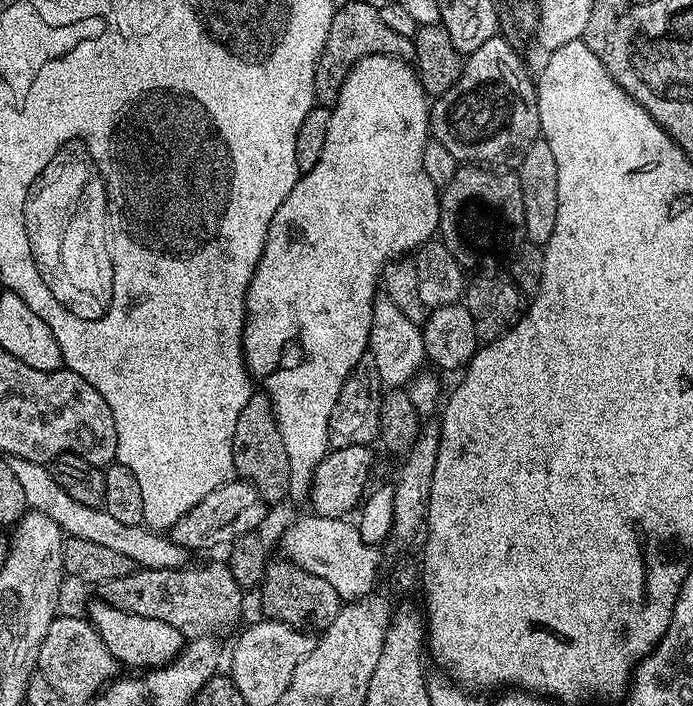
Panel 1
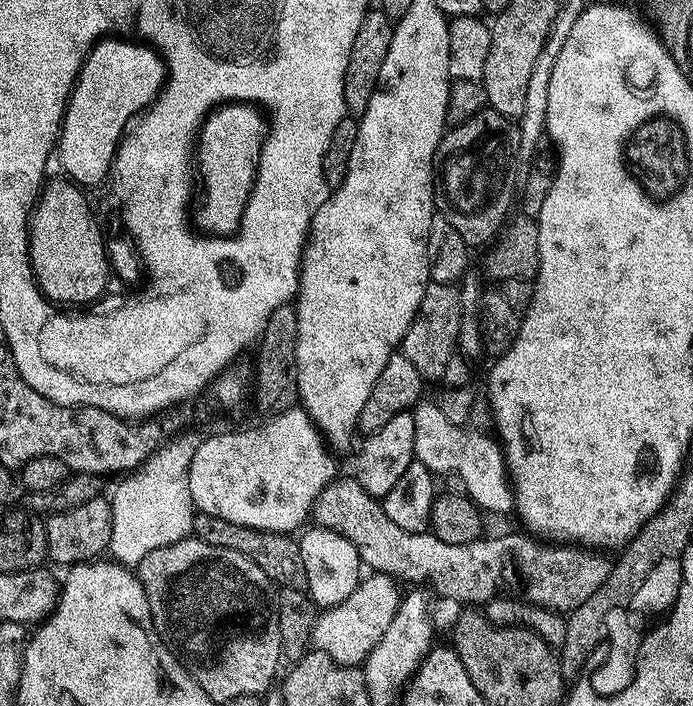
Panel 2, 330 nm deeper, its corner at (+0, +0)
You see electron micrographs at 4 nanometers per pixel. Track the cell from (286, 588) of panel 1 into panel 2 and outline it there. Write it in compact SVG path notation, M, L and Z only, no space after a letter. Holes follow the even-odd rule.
M197 511L192 517L191 535L195 539L207 542L209 546L235 550L238 554L242 554L242 558L250 558L272 579L273 585L281 589L307 589L306 566L302 566L300 545L291 535L283 532L259 532L250 526L238 526L238 522L226 522L226 518L214 518L202 511Z

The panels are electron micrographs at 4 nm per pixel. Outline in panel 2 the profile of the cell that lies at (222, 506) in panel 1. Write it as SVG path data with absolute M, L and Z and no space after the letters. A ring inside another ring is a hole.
M338 478L334 480L319 499L316 500L314 509L314 520L319 527L329 528L338 534L346 542L350 542L358 550L361 565L372 572L381 572L395 578L397 581L404 580L428 580L432 576L432 584L448 600L457 600L460 606L483 606L497 595L500 580L512 580L517 576L520 584L525 588L527 599L533 604L543 608L555 608L561 614L567 614L572 609L582 606L602 582L610 574L613 566L611 559L607 560L603 551L592 546L581 546L576 542L545 542L532 534L525 534L523 531L512 532L509 536L496 536L493 540L481 538L469 544L451 544L442 542L431 531L407 532L402 526L390 522L386 518L386 510L383 503L377 497L372 496L355 478Z

